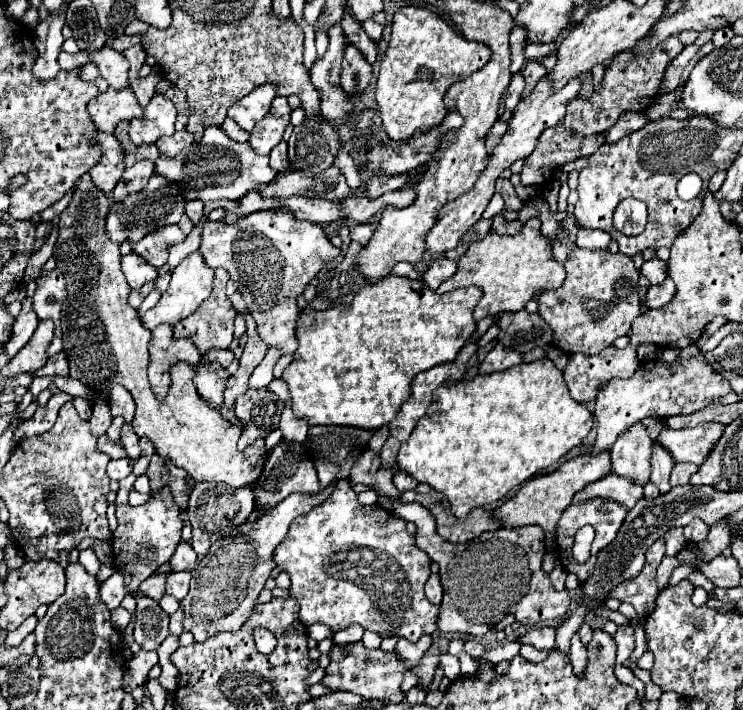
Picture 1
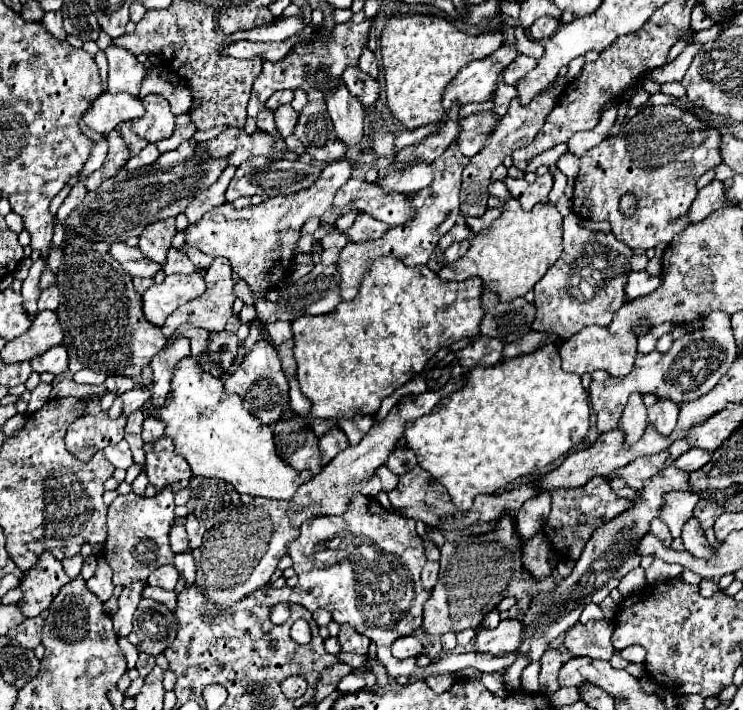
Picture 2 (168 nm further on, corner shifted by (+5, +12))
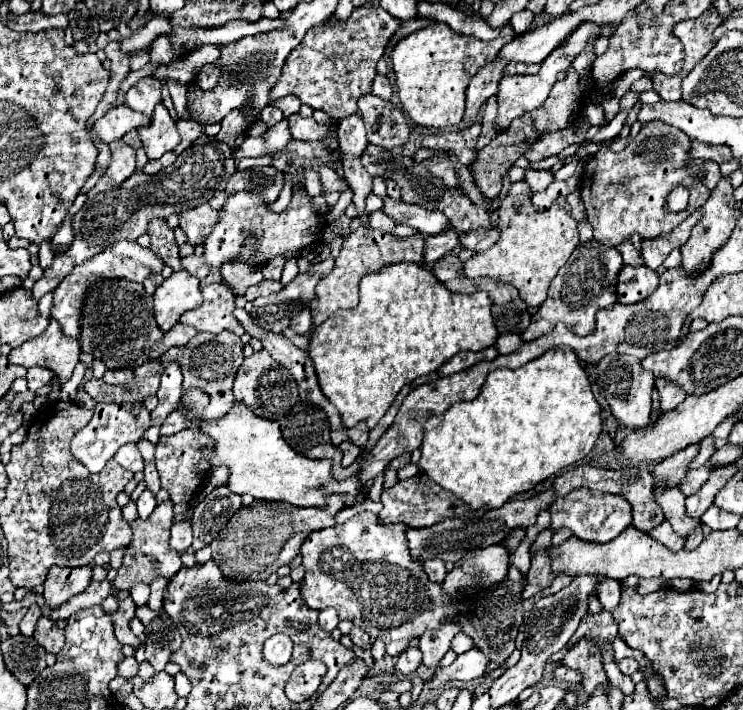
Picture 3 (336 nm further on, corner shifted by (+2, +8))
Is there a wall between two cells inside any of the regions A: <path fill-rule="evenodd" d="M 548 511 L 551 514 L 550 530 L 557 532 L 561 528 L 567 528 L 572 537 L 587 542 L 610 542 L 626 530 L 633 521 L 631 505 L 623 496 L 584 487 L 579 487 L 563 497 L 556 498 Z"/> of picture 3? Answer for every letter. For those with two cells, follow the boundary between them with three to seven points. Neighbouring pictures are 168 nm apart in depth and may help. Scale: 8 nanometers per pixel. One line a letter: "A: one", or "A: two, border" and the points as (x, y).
A: one

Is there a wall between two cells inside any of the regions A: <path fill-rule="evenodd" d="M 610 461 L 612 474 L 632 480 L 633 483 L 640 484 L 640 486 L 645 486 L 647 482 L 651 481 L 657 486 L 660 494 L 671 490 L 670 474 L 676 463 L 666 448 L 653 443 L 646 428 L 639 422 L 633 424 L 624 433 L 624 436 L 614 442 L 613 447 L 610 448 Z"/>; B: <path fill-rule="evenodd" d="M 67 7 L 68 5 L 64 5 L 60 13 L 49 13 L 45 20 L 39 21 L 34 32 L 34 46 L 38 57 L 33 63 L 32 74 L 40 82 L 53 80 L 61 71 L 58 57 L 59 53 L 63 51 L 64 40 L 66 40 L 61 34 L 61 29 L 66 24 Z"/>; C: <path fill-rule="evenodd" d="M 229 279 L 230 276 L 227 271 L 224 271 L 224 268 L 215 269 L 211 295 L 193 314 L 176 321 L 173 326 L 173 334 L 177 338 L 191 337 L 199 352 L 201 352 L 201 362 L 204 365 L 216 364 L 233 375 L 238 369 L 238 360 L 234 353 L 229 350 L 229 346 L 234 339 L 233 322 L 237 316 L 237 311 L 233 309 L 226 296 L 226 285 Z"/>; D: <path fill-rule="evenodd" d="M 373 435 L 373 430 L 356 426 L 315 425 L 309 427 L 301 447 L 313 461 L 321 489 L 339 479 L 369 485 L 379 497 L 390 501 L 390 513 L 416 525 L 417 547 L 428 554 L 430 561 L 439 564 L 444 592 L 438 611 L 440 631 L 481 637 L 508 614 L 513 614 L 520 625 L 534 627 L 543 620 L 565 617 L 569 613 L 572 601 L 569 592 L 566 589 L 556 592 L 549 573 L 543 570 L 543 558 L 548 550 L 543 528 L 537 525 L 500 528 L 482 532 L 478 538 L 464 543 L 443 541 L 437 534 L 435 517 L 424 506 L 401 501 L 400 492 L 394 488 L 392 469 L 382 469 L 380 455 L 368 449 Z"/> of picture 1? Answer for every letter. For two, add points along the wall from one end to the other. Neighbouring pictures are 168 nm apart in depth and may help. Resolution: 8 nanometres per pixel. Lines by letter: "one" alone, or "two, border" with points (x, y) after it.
A: two, border (653, 443), (650, 456), (650, 480)
B: one
C: two, border (228, 349), (212, 348), (202, 355)
D: two, border (368, 449), (356, 459), (348, 479)

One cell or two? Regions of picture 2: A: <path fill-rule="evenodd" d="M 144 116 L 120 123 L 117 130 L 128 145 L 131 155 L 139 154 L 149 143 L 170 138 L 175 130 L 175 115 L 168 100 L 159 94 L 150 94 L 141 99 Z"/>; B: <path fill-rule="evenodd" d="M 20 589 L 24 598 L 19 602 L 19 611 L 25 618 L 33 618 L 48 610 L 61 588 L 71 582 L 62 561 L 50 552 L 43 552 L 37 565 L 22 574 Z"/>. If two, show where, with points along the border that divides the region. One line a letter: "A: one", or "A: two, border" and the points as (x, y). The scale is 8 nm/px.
A: two, border (131, 121), (130, 127), (149, 142)
B: one

